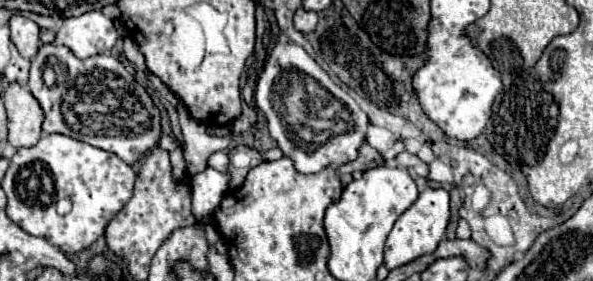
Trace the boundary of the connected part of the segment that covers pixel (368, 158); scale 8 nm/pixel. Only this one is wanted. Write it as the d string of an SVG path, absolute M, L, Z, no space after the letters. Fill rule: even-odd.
M363 143L361 149L359 149L359 155L355 161L349 161L345 165L339 167L339 173L353 173L353 171L367 171L367 169L373 169L375 165L381 165L383 163L383 157L379 155L379 151L375 151L371 145Z

